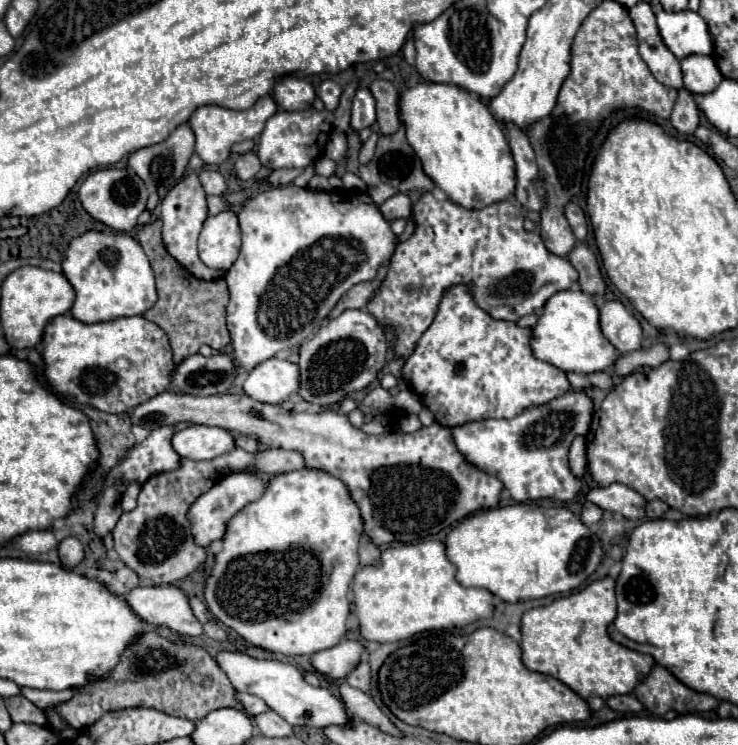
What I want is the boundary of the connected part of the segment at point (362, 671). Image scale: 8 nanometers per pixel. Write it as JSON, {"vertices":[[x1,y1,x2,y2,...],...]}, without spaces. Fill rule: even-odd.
{"vertices":[[362,658,360,664,346,676,346,682,352,688,360,688,360,690,368,692,368,686,370,686,370,666,368,666,366,658]]}

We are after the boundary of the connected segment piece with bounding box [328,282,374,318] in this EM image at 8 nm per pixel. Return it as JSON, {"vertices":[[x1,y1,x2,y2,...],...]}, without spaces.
{"vertices":[[362,282,352,286,340,300,338,304,332,308,332,312,328,314,328,318,336,318,338,314,342,314,348,308,364,308,366,302,372,298,372,284,370,282]]}

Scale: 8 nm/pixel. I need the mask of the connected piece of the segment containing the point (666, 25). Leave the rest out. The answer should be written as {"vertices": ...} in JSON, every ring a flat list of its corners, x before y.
{"vertices":[[692,10,658,14,658,28,670,52,682,60,690,54,712,54,714,44,706,20]]}

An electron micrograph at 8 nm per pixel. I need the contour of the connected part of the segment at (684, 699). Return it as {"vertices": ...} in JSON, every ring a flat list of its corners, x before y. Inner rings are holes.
{"vertices":[[654,666,650,674,632,692,652,714,664,716,668,710,678,714,710,712,718,708,718,700,710,694,690,690,674,678,664,666]]}

